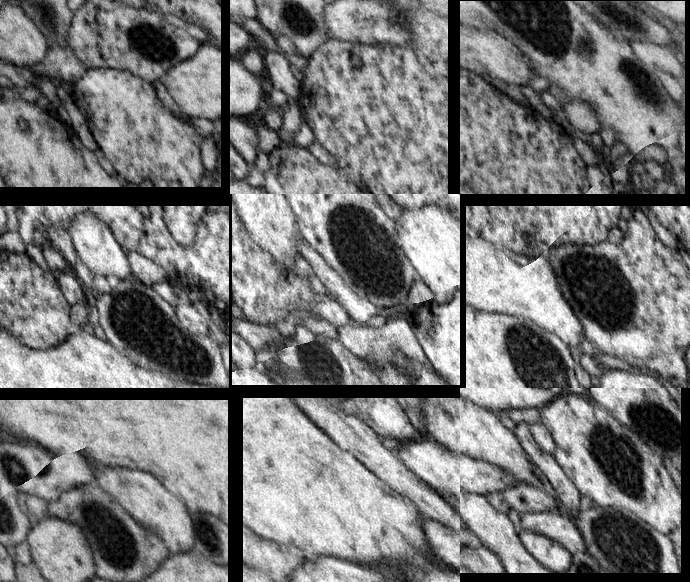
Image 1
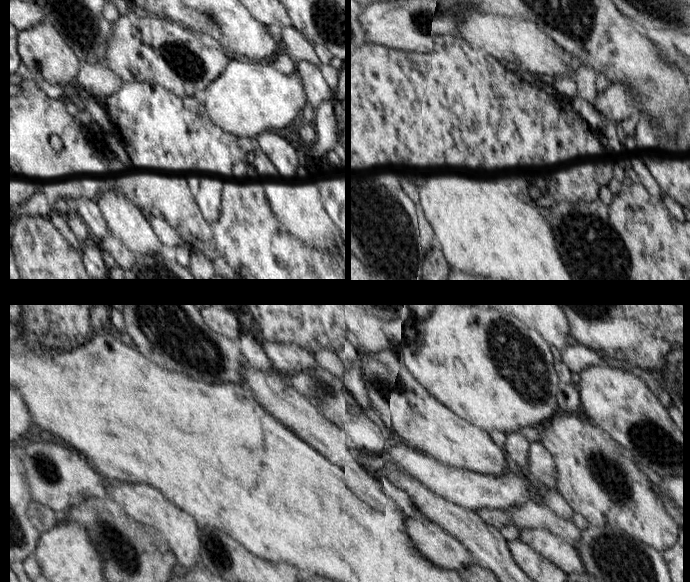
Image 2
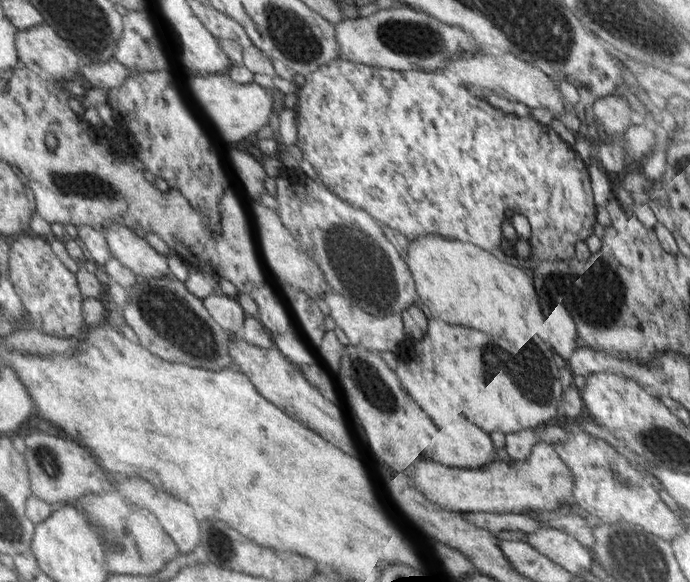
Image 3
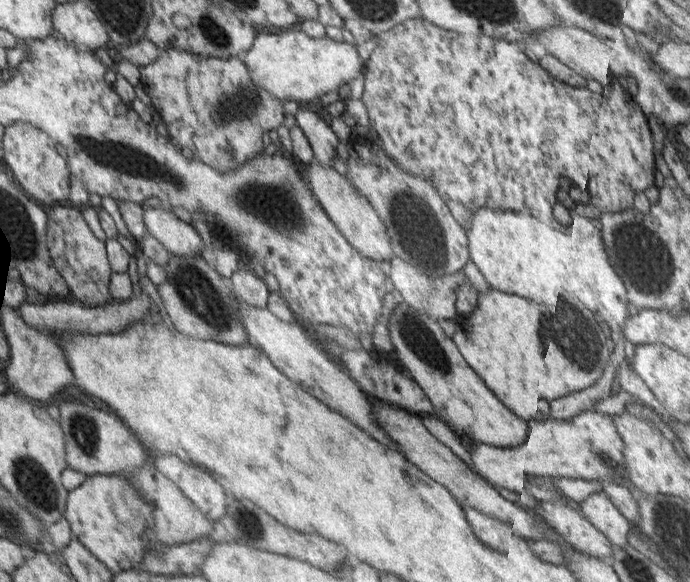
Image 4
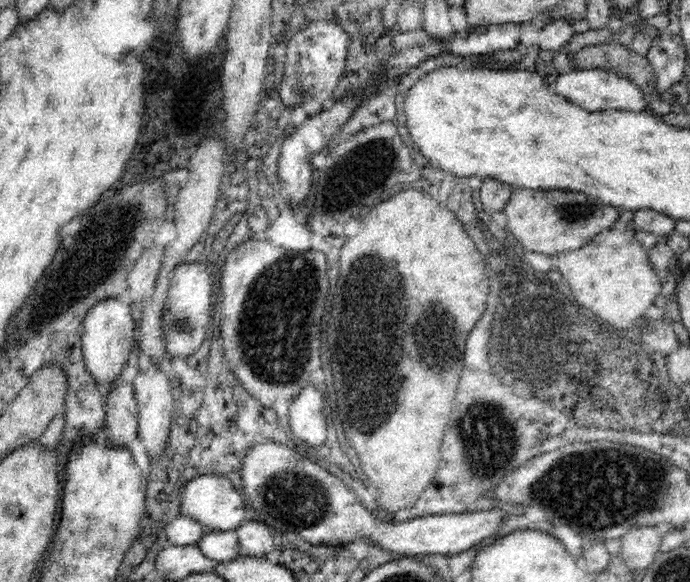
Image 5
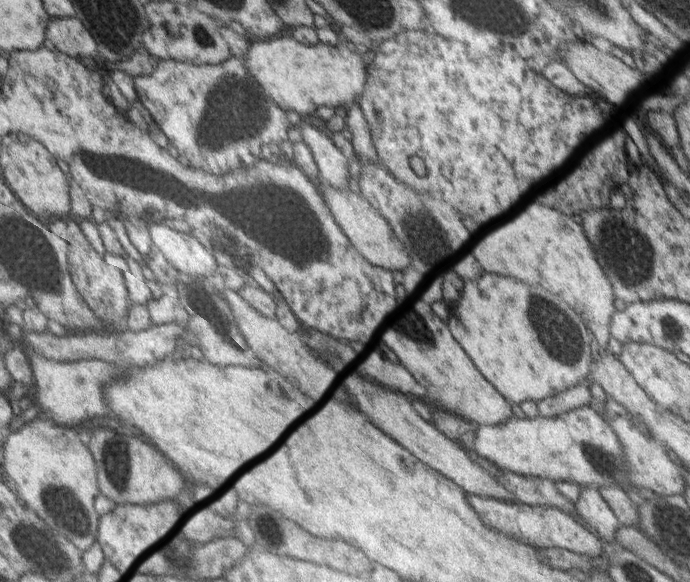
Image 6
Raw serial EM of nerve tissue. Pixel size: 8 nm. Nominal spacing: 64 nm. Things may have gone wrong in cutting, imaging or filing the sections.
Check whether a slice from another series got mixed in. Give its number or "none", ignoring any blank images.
5

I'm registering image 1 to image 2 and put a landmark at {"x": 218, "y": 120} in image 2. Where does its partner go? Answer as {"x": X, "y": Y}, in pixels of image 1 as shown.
{"x": 188, "y": 105}

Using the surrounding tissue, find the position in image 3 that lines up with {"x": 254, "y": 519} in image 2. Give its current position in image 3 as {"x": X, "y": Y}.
{"x": 253, "y": 504}

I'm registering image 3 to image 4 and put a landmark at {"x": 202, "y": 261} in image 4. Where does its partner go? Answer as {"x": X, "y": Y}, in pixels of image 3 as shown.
{"x": 176, "y": 288}

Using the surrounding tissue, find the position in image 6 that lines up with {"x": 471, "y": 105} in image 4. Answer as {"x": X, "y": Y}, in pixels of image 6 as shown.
{"x": 475, "y": 114}

